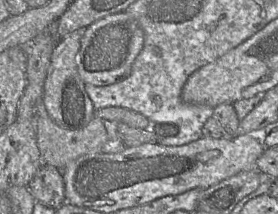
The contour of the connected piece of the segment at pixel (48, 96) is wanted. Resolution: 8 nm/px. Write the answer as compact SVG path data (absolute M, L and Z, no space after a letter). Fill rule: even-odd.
M75 30L60 39L53 48L40 102L51 119L71 130L84 128L96 116L96 108L85 90L86 83L81 79L76 64L82 33L83 30Z

